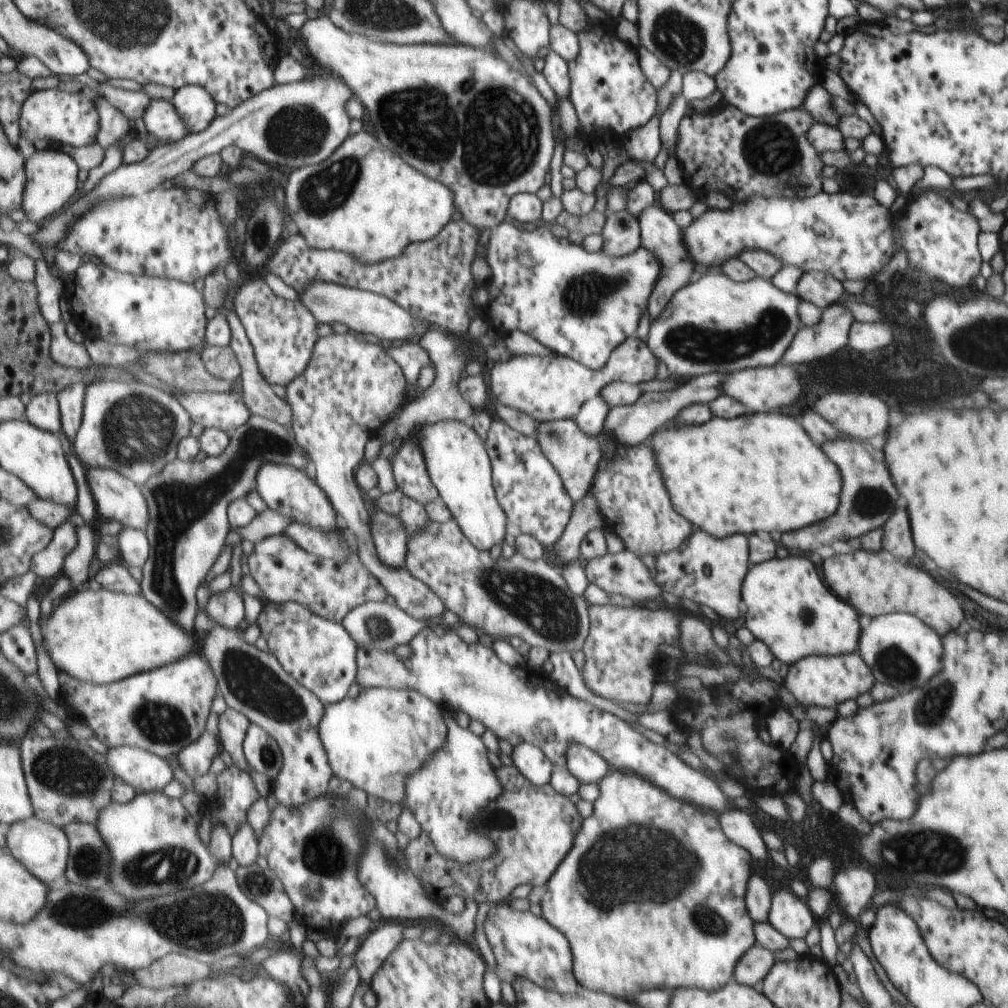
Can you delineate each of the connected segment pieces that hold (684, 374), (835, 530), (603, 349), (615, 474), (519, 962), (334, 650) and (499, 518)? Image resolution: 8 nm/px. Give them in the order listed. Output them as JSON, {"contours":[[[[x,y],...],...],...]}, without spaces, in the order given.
{"contours":[[[[709,270],[709,274],[673,293],[663,312],[651,320],[645,343],[659,362],[665,364],[668,373],[682,381],[707,373],[730,373],[756,366],[773,366],[785,354],[787,346],[791,348],[793,337],[802,329],[797,312],[800,301],[796,295],[777,290],[770,279],[755,277],[745,282],[735,282],[719,270]]],[[[835,440],[835,442],[825,442],[825,454],[829,454],[837,466],[841,466],[843,475],[843,492],[840,493],[839,508],[831,517],[825,519],[817,526],[805,528],[805,530],[793,530],[789,534],[781,534],[781,540],[776,540],[778,544],[785,546],[788,552],[795,554],[809,554],[809,552],[819,552],[824,554],[829,546],[837,541],[847,541],[850,538],[857,538],[870,530],[882,527],[885,521],[891,517],[891,512],[897,504],[897,490],[891,482],[891,476],[885,468],[885,460],[881,450],[875,450],[867,442],[855,442],[855,440]]],[[[507,218],[495,229],[490,229],[482,256],[490,268],[485,287],[490,298],[485,307],[485,312],[490,316],[485,320],[488,326],[497,330],[499,322],[504,332],[517,330],[527,334],[551,352],[577,359],[591,370],[601,370],[612,350],[635,332],[645,300],[651,296],[664,273],[656,252],[647,247],[639,246],[631,254],[611,258],[601,251],[588,252],[581,244],[569,242],[567,238],[557,238],[546,225],[526,228]]],[[[648,441],[635,444],[631,448],[625,448],[623,456],[615,454],[615,456],[611,456],[611,460],[605,460],[605,458],[599,460],[588,492],[593,492],[593,498],[595,498],[595,502],[599,506],[601,516],[603,516],[602,530],[611,530],[623,542],[625,549],[637,556],[645,556],[647,554],[647,556],[655,557],[657,554],[668,553],[669,550],[675,550],[683,545],[695,532],[692,523],[672,505],[668,489],[663,486],[663,478],[661,478],[659,466],[655,462],[655,452],[648,445]]],[[[509,903],[491,904],[486,911],[482,928],[495,959],[495,968],[491,976],[485,979],[484,989],[485,994],[494,1001],[500,997],[506,969],[509,982],[513,982],[515,978],[527,978],[537,986],[559,994],[573,993],[577,989],[579,984],[572,973],[572,956],[567,938],[542,916],[535,916],[527,910],[515,910]]],[[[267,602],[258,618],[262,636],[283,668],[301,686],[314,692],[324,706],[339,704],[357,678],[357,642],[343,624],[325,620],[297,602]]],[[[439,420],[417,428],[412,435],[424,454],[429,478],[439,491],[441,502],[449,509],[460,530],[480,550],[491,550],[505,540],[505,513],[491,486],[492,468],[477,434],[459,420]]]]}

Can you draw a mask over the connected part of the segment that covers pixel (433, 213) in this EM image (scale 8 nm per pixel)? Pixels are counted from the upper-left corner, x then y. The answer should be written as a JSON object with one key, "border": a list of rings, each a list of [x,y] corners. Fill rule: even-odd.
{"border":[[[362,124],[358,133],[349,136],[327,160],[297,169],[287,178],[285,204],[291,214],[292,230],[305,236],[311,248],[353,254],[353,258],[365,264],[399,258],[411,242],[435,237],[455,212],[455,195],[444,183],[423,176],[403,160],[391,150],[381,148],[375,134]]]}

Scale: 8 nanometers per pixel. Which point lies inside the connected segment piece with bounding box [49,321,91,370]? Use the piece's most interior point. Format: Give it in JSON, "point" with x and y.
{"point":[63,351]}

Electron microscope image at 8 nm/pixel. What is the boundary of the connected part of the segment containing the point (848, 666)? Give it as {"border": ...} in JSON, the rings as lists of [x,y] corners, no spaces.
{"border":[[[849,652],[831,656],[800,657],[799,661],[788,665],[787,673],[780,682],[800,707],[819,706],[835,709],[841,702],[855,699],[863,692],[869,692],[875,680],[871,670],[861,660],[861,656],[857,652]]]}

